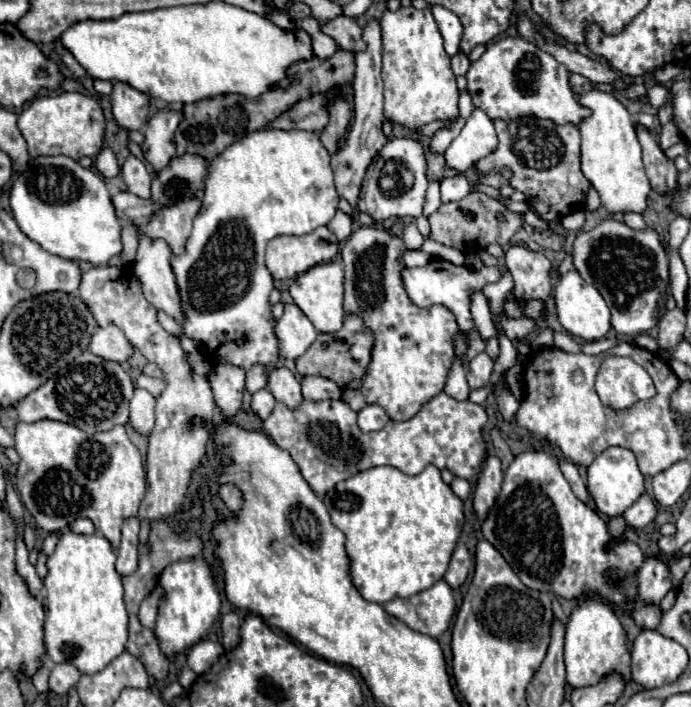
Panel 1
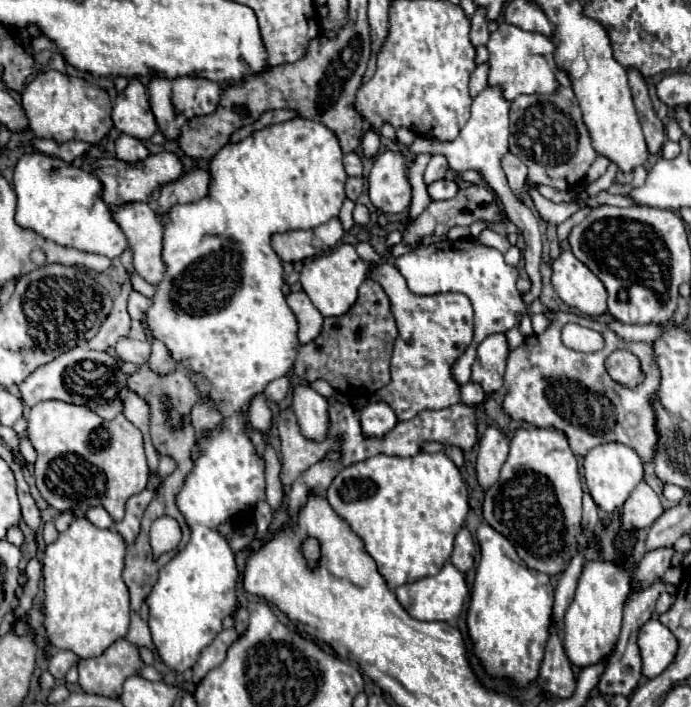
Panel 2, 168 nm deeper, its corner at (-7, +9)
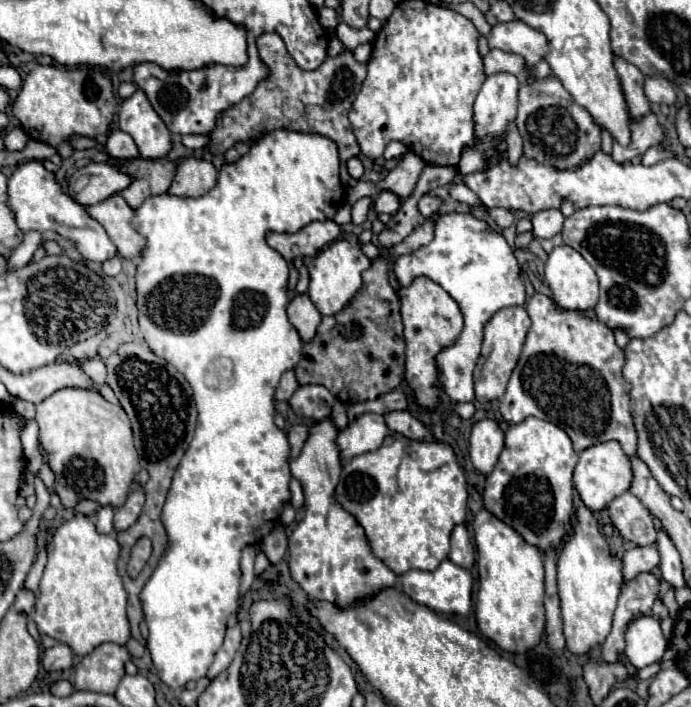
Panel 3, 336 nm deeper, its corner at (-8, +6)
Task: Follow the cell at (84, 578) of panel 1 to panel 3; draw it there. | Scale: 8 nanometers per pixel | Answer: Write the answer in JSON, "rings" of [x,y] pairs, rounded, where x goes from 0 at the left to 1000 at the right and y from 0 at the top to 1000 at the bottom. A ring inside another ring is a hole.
{"rings":[[[109,727],[103,736],[91,738],[80,755],[77,764],[68,769],[68,798],[56,829],[56,846],[51,854],[51,880],[59,900],[74,900],[91,911],[97,911],[111,928],[126,928],[132,919],[152,908],[166,911],[184,911],[187,900],[187,877],[181,868],[184,857],[184,840],[178,832],[178,820],[169,806],[169,789],[172,789],[172,769],[158,755],[140,755],[135,733],[123,727]]]}

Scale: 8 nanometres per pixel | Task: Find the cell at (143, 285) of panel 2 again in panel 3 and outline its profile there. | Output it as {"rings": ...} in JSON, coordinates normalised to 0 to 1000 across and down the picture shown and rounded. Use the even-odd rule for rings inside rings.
{"rings":[[[42,226],[22,238],[19,249],[13,252],[13,291],[22,300],[25,320],[33,328],[54,325],[62,331],[74,325],[88,337],[106,342],[123,368],[149,371],[155,365],[169,362],[169,348],[161,342],[152,322],[129,306],[123,289],[114,289],[103,274],[91,269],[80,246],[65,240],[56,226]]]}

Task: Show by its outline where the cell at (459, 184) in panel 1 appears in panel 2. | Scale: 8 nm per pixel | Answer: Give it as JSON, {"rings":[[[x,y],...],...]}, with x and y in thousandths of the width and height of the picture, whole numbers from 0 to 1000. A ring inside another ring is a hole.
{"rings":[[[637,253],[619,262],[619,276],[625,284],[637,284],[637,281],[654,281],[663,273],[663,262],[654,253]]]}

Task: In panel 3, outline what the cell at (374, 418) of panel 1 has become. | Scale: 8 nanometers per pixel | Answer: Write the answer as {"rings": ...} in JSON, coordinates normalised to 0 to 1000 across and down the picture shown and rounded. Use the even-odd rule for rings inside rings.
{"rings":[[[525,586],[508,603],[496,605],[488,617],[491,639],[499,651],[508,651],[520,642],[546,636],[551,625],[566,617],[569,611],[557,600],[551,586]]]}

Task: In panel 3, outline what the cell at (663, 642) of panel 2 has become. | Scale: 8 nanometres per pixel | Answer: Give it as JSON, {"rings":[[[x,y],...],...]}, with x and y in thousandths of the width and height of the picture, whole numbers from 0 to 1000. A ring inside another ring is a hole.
{"rings":[[[928,871],[913,885],[907,885],[904,897],[904,925],[919,945],[933,945],[957,934],[965,905],[957,894],[957,883],[945,871]]]}

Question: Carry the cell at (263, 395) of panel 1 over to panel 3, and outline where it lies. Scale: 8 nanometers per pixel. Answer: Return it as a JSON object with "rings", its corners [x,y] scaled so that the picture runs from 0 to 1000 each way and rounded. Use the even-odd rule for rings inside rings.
{"rings":[[[415,523],[415,526],[407,532],[407,540],[404,540],[401,552],[398,552],[398,566],[418,566],[421,557],[424,557],[430,549],[433,549],[433,540],[430,540],[424,523]]]}

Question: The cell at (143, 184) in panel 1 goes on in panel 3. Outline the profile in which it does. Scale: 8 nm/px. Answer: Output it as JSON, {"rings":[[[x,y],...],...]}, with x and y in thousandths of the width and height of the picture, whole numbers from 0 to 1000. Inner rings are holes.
{"rings":[[[164,184],[155,195],[155,215],[169,223],[169,226],[192,226],[201,223],[201,209],[195,204],[195,198],[175,187],[175,184]]]}

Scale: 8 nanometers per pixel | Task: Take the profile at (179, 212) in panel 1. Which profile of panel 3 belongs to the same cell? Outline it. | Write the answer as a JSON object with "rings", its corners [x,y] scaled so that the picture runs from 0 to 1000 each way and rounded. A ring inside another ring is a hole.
{"rings":[[[271,223],[259,232],[245,274],[262,280],[288,280],[300,274],[314,257],[314,240],[305,229]]]}

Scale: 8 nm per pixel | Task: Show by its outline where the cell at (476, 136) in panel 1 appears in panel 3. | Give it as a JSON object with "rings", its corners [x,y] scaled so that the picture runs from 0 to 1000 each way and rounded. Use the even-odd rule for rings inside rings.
{"rings":[[[734,102],[708,107],[702,113],[702,119],[696,122],[696,127],[690,133],[690,141],[687,141],[687,153],[685,153],[687,195],[685,195],[682,207],[670,209],[667,223],[664,223],[664,243],[667,243],[667,249],[699,243],[699,240],[711,238],[713,232],[725,229],[722,201],[734,192],[734,181],[737,181],[737,175],[748,164],[748,127],[751,127],[748,107],[734,105]]]}

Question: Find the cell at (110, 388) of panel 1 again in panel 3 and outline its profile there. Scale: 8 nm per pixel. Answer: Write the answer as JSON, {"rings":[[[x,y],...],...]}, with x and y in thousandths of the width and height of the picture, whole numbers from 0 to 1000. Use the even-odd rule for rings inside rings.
{"rings":[[[74,512],[36,532],[13,532],[4,540],[16,560],[56,571],[88,549],[120,549],[140,552],[140,543],[120,526],[117,512]]]}

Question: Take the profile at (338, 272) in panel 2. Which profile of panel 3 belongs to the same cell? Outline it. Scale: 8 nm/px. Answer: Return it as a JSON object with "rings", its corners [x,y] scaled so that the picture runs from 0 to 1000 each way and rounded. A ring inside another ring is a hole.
{"rings":[[[485,339],[476,348],[470,348],[447,373],[447,421],[459,433],[459,438],[467,447],[485,447],[491,444],[514,419],[514,413],[522,407],[522,388],[537,376],[537,368],[522,356],[522,351],[514,345],[505,345],[502,339]]]}

